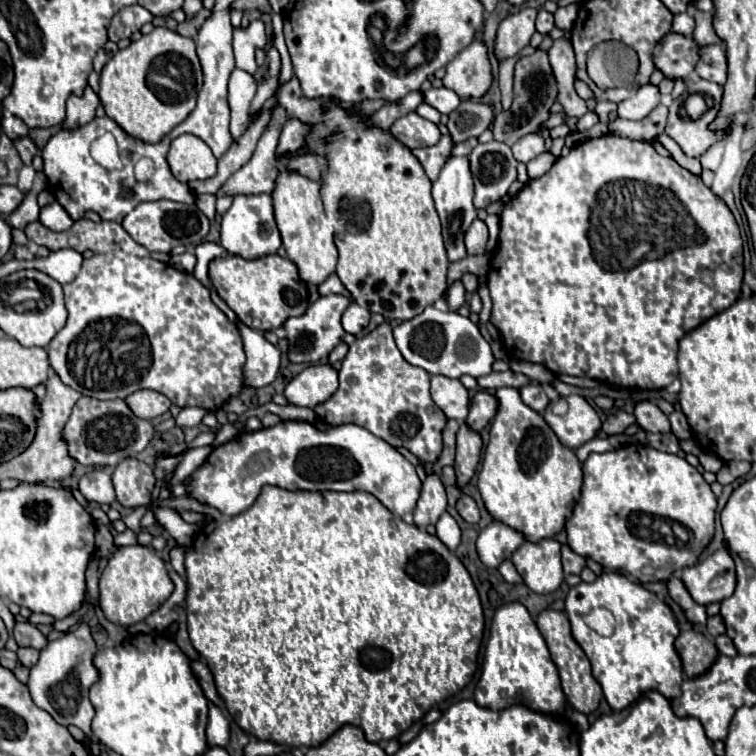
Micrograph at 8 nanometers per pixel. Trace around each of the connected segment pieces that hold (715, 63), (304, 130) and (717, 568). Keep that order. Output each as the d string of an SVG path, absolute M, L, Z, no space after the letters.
M707 45L701 49L701 59L697 63L697 75L721 87L727 83L727 55L725 55L723 45Z
M297 117L289 119L281 131L281 139L279 139L279 145L277 145L277 151L295 151L297 147L301 147L307 139L307 133L311 131L313 127Z
M727 547L717 549L707 559L685 567L681 579L699 605L709 605L729 597L735 589L735 561Z

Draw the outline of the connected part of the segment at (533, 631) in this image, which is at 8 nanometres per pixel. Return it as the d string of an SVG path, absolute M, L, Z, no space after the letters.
M521 603L501 605L489 629L489 641L485 647L481 679L475 687L475 701L481 707L503 709L513 703L521 703L541 713L561 713L565 707L565 693L557 675L557 667L551 661L547 643L539 633L529 611Z

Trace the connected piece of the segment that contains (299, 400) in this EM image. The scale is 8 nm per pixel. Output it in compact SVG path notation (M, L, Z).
M315 363L297 373L285 387L291 405L315 407L329 399L339 387L339 373L331 363Z

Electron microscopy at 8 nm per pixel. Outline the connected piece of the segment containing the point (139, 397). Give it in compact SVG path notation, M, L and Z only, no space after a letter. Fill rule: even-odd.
M149 389L135 391L133 395L129 395L125 399L125 403L133 411L133 415L139 419L153 419L157 415L163 415L171 407L171 403L165 395L161 395L157 391L149 391Z

